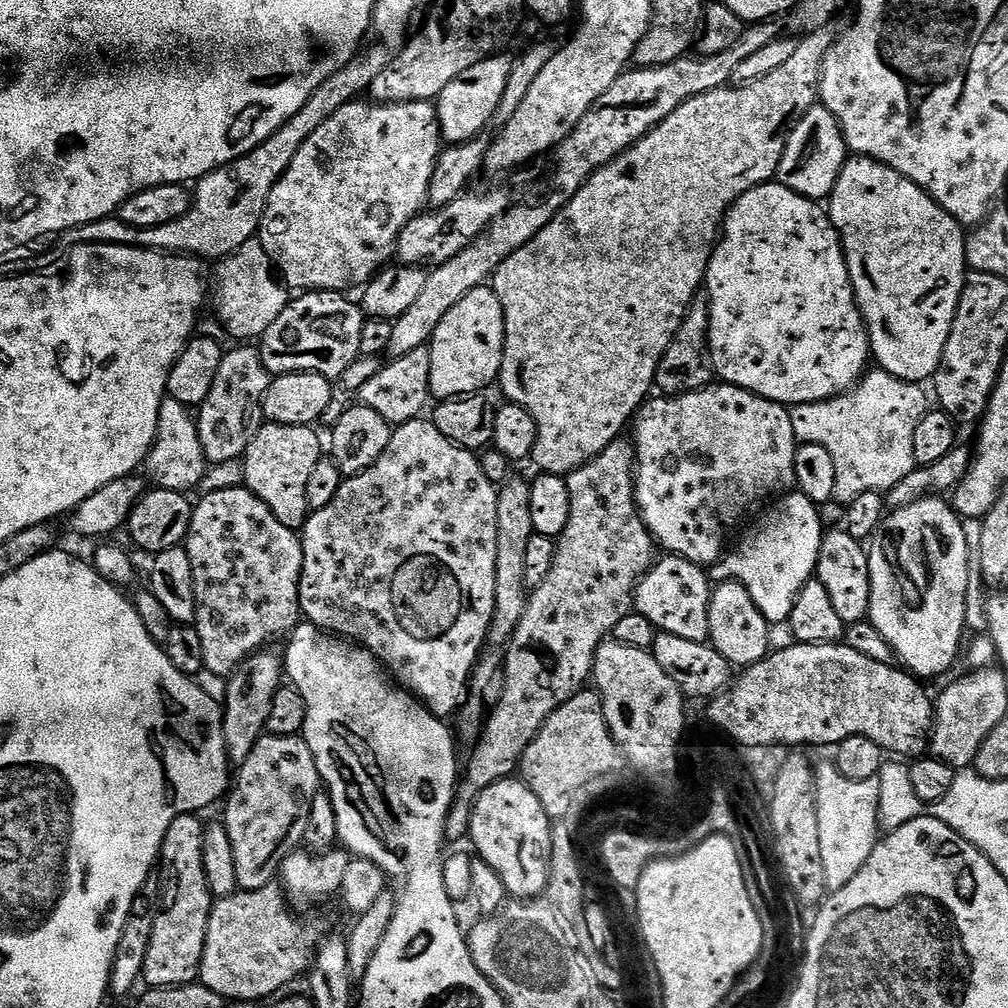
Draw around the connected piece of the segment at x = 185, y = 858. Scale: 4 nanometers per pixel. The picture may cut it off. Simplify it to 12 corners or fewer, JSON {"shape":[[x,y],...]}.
{"shape":[[205,821],[170,822],[143,983],[200,978],[214,897]]}

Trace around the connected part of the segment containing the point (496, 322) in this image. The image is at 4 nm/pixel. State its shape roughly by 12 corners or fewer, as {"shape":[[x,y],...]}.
{"shape":[[470,290],[427,345],[437,401],[497,383],[504,315]]}

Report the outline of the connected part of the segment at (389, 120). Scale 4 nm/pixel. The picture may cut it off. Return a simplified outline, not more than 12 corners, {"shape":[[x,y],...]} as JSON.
{"shape":[[435,103],[339,108],[258,239],[289,289],[381,271],[428,204]]}

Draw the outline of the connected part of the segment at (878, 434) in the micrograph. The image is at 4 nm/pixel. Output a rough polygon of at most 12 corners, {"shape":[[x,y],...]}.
{"shape":[[883,370],[791,409],[834,462],[834,500],[912,472],[921,385]]}

